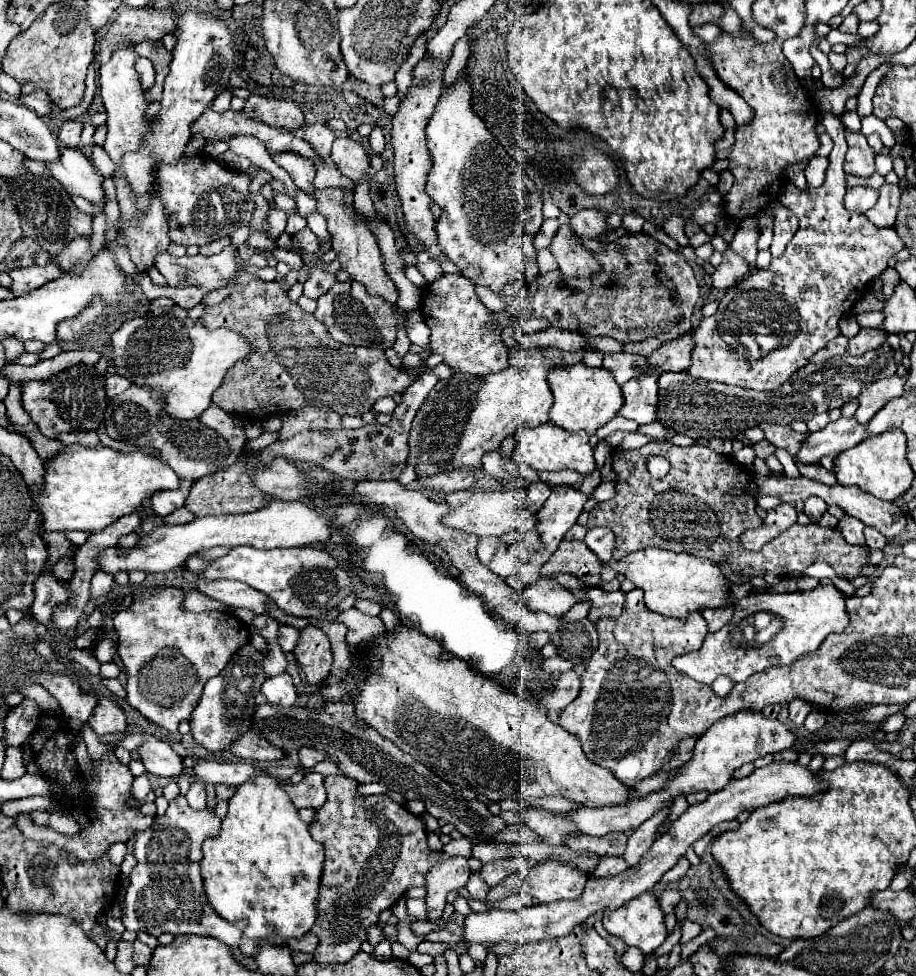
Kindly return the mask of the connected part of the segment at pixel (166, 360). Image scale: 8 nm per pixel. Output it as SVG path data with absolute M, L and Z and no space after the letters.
M176 305L126 321L112 333L112 347L118 375L128 377L136 385L162 389L168 411L176 419L200 417L212 403L212 393L222 385L228 369L252 353L250 343L242 335L224 327L208 329L202 319L190 319L188 311Z

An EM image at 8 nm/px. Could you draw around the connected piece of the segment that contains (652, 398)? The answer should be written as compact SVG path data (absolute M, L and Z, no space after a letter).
M642 373L622 385L626 405L622 405L620 415L634 419L638 425L648 425L658 421L658 375Z

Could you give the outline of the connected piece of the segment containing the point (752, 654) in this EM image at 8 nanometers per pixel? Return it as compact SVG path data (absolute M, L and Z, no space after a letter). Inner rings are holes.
M818 585L816 589L810 589L810 591L794 591L794 593L760 593L760 595L750 595L744 599L742 605L738 605L734 609L734 615L732 619L720 629L716 631L714 635L706 635L702 647L698 651L692 651L692 653L684 653L684 655L678 655L674 657L672 665L678 669L678 671L684 671L686 675L690 675L692 679L698 679L700 683L706 683L706 685L712 685L712 681L718 677L718 675L726 675L730 677L734 683L740 683L740 681L746 681L750 675L758 673L758 671L764 671L766 667L772 667L772 665L790 665L798 659L802 659L804 655L810 655L814 653L822 641L832 635L832 633L842 633L850 623L850 613L846 609L846 595L836 589L834 585ZM760 611L768 611L776 617L776 623L778 619L782 621L782 627L774 631L772 637L768 637L768 641L760 643L756 641L756 625L754 625L754 617L756 613Z

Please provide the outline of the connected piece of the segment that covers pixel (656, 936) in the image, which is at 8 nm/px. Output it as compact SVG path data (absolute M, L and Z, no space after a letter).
M654 893L638 895L614 911L604 911L602 919L608 933L622 937L626 945L640 947L642 953L652 953L666 939L664 913Z

